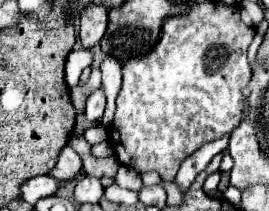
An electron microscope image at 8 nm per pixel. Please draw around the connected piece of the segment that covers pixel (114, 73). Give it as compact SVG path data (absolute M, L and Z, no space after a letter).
M106 57L104 63L100 65L100 71L102 71L102 77L104 77L104 95L106 95L106 111L104 111L104 117L102 117L102 125L108 127L114 119L114 101L116 101L116 95L120 91L120 83L122 83L122 73L120 73L120 63L114 59L114 57Z

